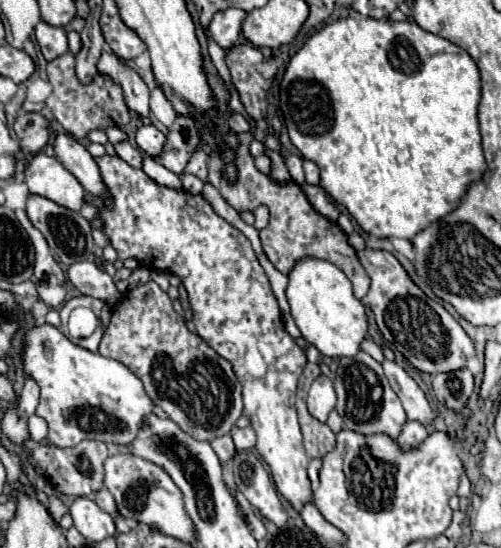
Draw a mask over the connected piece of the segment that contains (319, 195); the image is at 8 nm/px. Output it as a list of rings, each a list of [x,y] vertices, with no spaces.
[[[303,184],[301,188],[303,188],[303,192],[307,194],[307,198],[309,198],[309,202],[313,204],[313,208],[315,208],[321,216],[325,216],[325,218],[331,220],[331,222],[337,222],[337,218],[339,218],[337,208],[335,208],[335,204],[327,198],[327,194],[325,194],[319,186]]]

